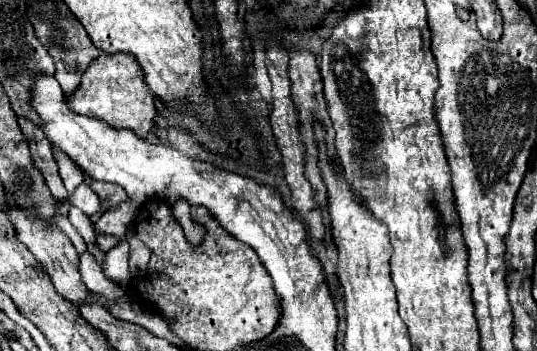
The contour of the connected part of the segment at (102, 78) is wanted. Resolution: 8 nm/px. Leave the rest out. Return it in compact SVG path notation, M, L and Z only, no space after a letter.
M114 53L98 57L82 75L82 83L72 97L66 97L70 109L80 115L100 119L112 129L132 129L138 137L146 139L158 115L156 99L146 87L144 71L130 53Z

